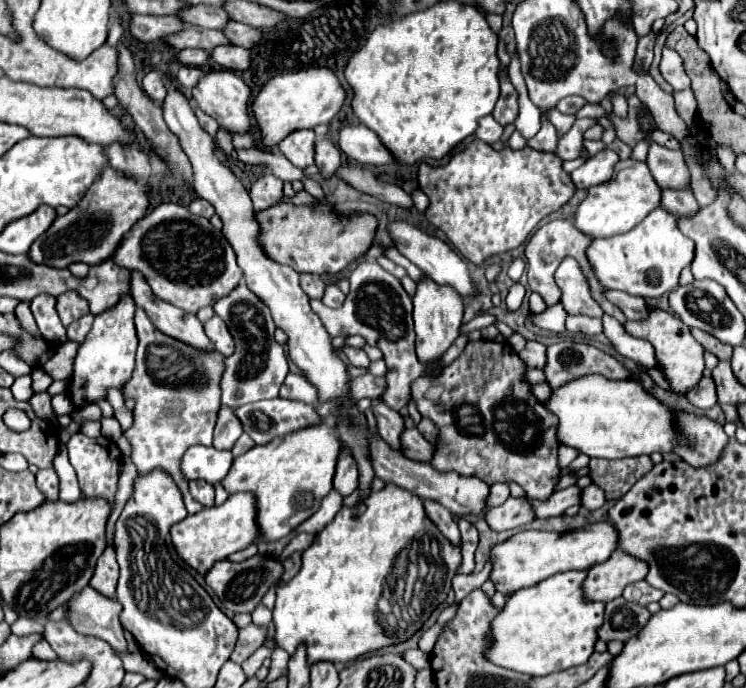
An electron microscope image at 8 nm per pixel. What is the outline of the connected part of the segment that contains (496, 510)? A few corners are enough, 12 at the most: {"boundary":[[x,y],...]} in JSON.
{"boundary":[[527,495],[509,497],[489,509],[485,521],[495,531],[523,527],[535,519]]}

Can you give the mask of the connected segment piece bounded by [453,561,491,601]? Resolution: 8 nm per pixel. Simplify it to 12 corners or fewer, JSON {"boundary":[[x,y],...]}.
{"boundary":[[491,563],[477,575],[455,575],[455,601],[467,597],[489,579]]}

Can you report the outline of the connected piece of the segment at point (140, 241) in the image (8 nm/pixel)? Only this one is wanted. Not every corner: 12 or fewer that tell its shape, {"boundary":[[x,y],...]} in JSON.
{"boundary":[[177,203],[139,219],[113,259],[197,313],[243,277],[209,219]]}

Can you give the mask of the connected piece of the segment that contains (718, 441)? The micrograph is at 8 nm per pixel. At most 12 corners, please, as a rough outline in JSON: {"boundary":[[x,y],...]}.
{"boundary":[[679,411],[677,447],[693,467],[719,461],[727,435],[717,421]]}

